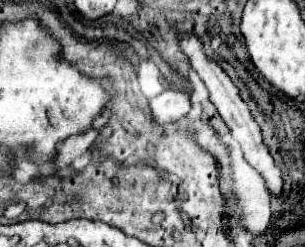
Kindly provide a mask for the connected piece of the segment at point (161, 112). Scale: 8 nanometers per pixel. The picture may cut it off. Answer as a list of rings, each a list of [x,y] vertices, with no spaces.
[[[176,88],[164,90],[160,96],[152,98],[150,102],[154,120],[160,124],[168,124],[188,116],[188,112],[192,110],[190,96],[192,96],[190,90],[176,90]]]

